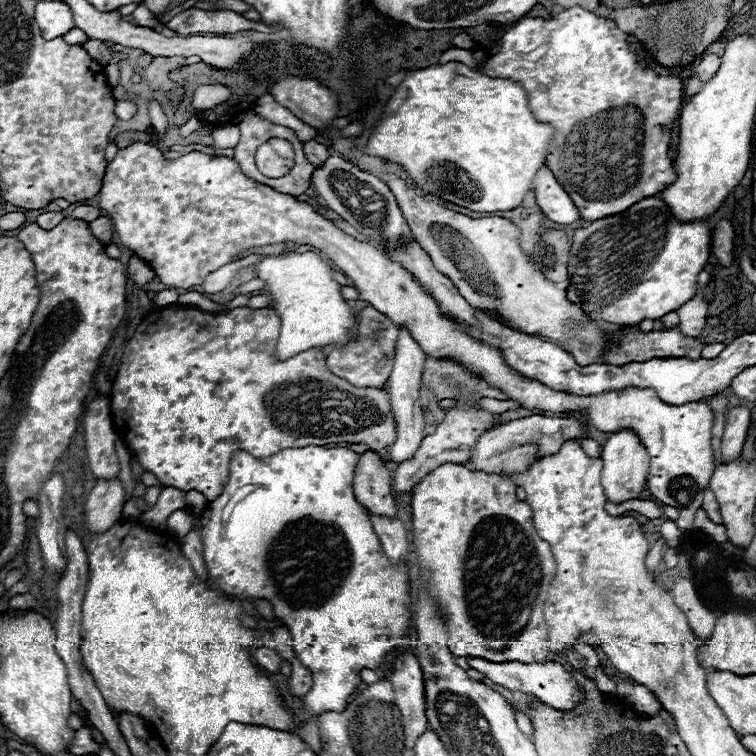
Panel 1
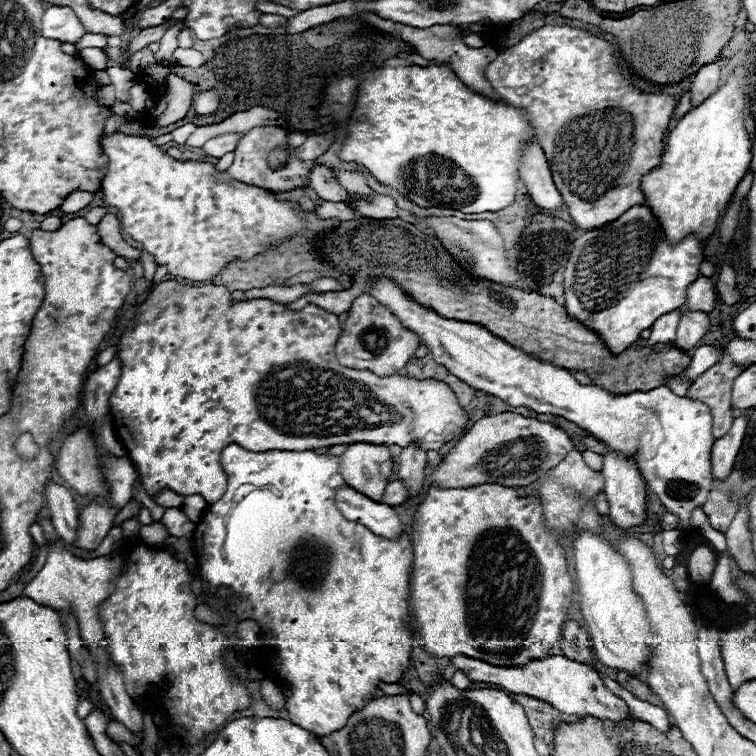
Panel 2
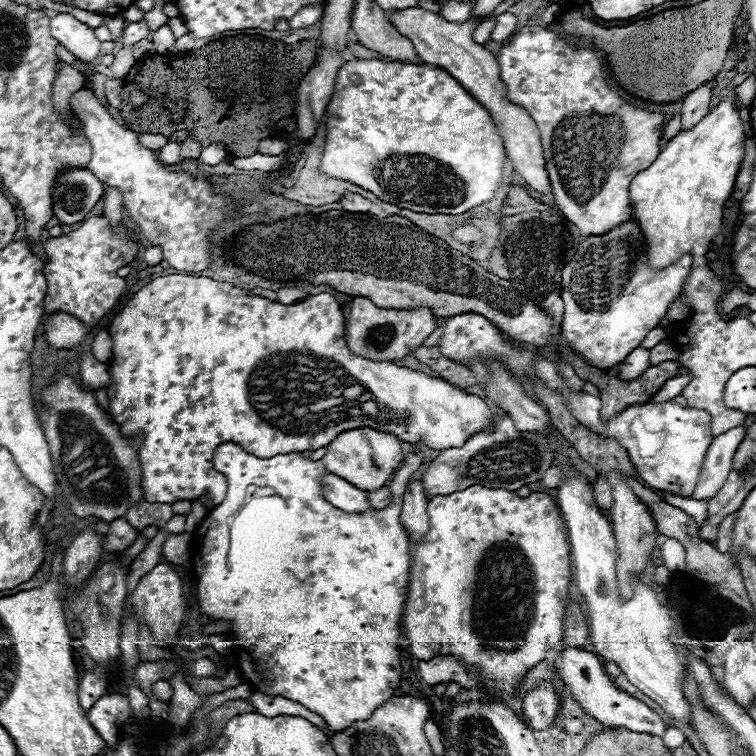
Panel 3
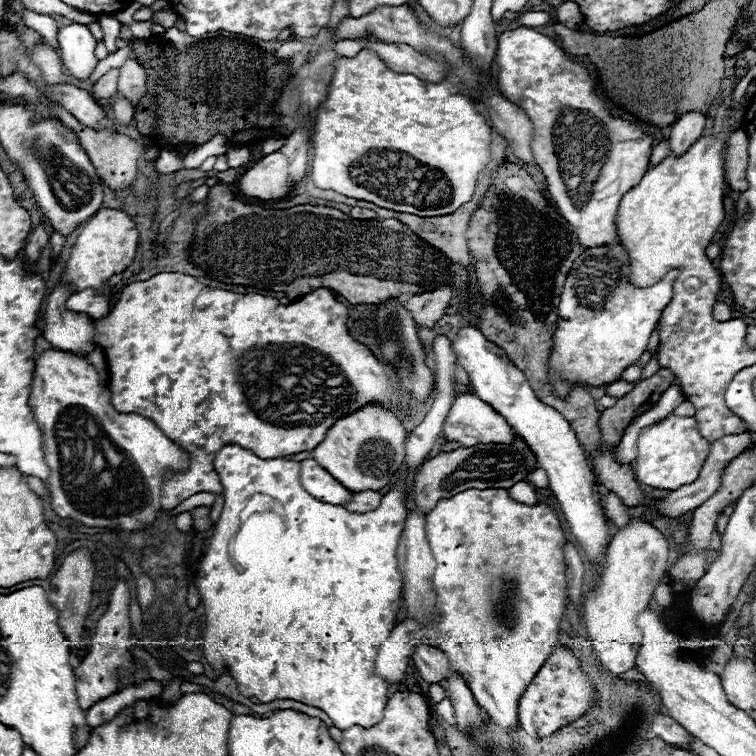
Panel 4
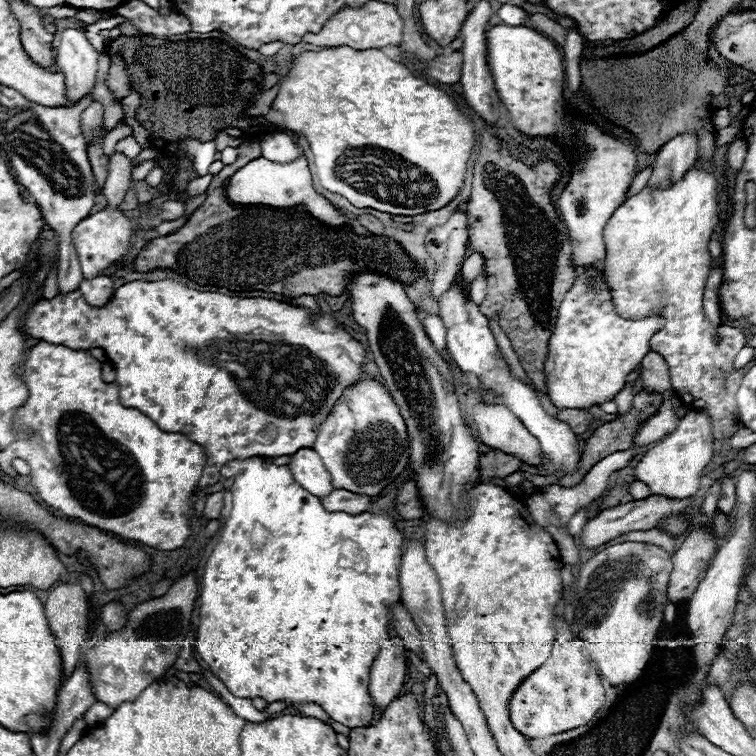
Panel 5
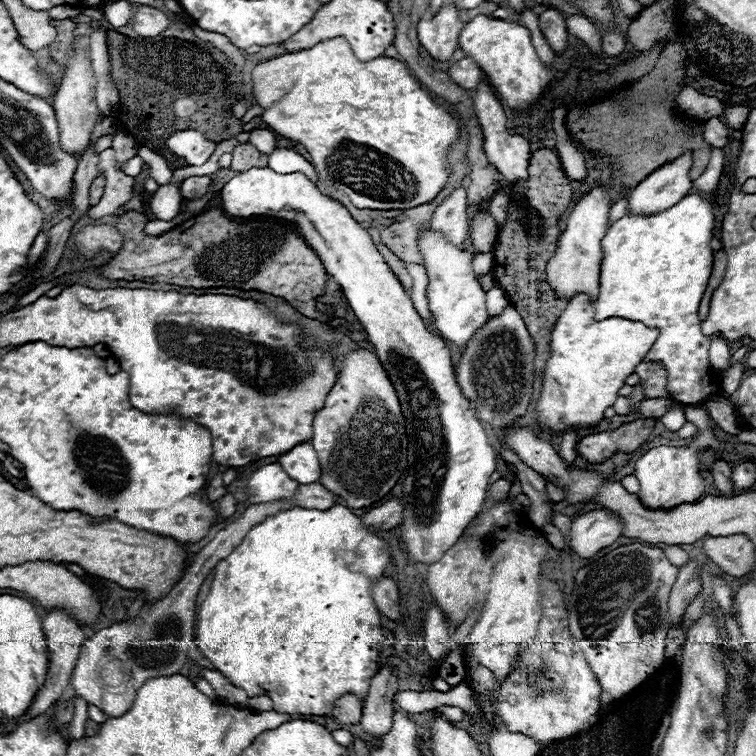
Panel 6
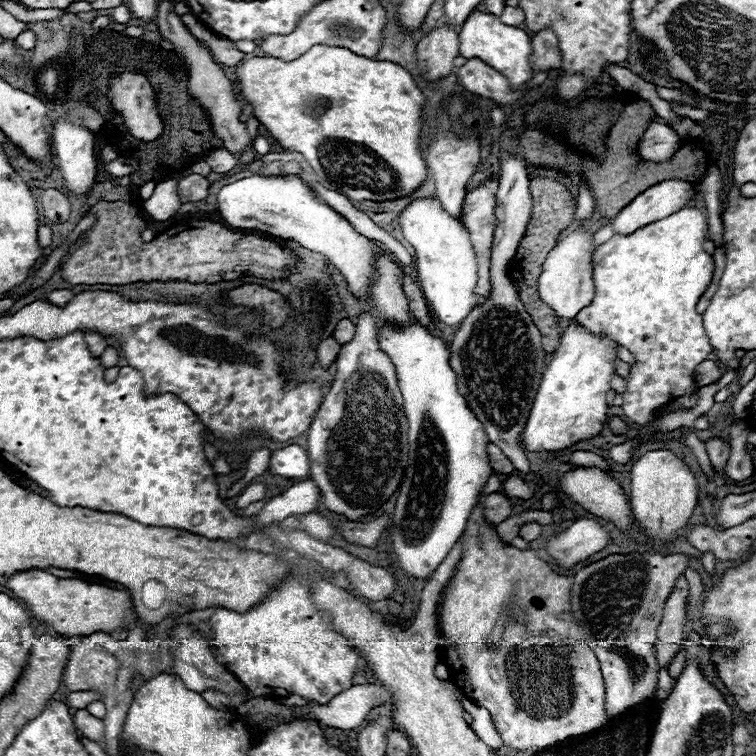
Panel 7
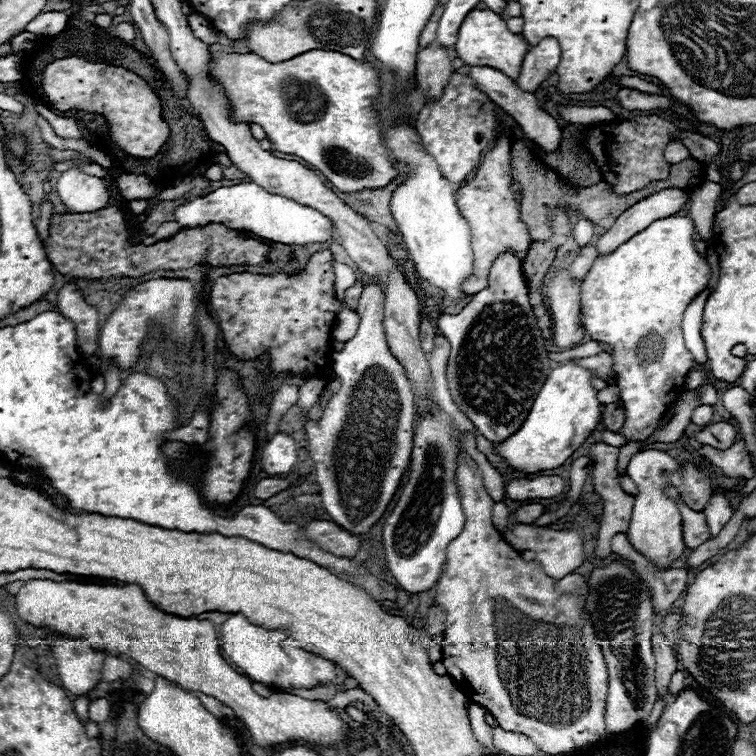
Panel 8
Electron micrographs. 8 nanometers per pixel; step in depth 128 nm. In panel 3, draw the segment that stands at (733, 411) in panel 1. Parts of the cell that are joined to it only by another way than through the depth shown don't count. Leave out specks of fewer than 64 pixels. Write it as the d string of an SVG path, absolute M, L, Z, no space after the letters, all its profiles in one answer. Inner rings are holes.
M736 426L712 440L692 498L708 500L724 486L728 472L732 470L732 456L736 452L736 448L740 446L740 442L744 440L744 436L746 436L746 428Z

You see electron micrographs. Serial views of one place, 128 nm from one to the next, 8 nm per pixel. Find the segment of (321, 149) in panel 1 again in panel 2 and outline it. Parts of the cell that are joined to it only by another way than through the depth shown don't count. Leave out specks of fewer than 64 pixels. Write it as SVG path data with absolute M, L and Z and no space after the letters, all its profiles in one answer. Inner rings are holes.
M314 166L312 176L310 176L310 186L316 190L316 194L322 200L340 202L340 200L344 200L348 196L346 190L340 188L338 182L332 178L330 168L326 168L326 166Z

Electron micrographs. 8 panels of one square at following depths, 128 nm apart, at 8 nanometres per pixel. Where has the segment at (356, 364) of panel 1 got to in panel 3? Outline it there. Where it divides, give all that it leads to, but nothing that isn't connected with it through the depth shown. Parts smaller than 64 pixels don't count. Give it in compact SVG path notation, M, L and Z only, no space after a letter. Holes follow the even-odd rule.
M354 296L346 320L346 346L352 354L370 358L376 362L402 360L412 350L422 346L422 342L434 332L436 318L428 308L420 310L396 310L396 308L378 308L372 300L364 296Z

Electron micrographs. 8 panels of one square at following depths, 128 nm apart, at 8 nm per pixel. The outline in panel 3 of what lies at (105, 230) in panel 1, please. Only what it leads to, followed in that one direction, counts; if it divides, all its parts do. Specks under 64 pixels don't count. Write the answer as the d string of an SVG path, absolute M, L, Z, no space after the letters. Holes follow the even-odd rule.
M106 188L106 196L104 196L104 216L108 218L110 226L118 226L122 220L122 200L120 194L116 192L116 188Z

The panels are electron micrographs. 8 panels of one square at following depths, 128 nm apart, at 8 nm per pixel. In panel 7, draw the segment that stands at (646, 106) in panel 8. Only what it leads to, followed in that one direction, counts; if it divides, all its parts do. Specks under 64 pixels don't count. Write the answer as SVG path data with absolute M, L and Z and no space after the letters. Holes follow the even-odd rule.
M670 104L670 106L672 106L672 110L674 110L676 114L688 116L688 118L692 118L692 120L696 120L696 122L702 122L702 120L706 120L706 118L708 118L708 114L706 114L704 110L692 110L692 108L678 106L678 104Z

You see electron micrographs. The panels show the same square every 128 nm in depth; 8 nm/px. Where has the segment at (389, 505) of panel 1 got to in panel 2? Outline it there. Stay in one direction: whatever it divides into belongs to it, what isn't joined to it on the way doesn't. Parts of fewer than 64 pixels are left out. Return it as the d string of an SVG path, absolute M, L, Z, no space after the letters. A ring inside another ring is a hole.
M350 444L340 458L340 472L346 484L370 500L382 502L394 466L388 446Z

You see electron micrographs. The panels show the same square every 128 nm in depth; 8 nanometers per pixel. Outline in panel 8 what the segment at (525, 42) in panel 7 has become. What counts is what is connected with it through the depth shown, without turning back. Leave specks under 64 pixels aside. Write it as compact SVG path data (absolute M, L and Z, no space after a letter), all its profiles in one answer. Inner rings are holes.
M474 8L472 12L468 12L468 16L464 18L464 24L460 26L458 40L456 40L456 54L468 66L488 64L490 68L500 68L500 72L504 72L512 80L516 80L520 76L526 52L528 52L528 42L524 40L524 36L510 32L504 18L490 10Z

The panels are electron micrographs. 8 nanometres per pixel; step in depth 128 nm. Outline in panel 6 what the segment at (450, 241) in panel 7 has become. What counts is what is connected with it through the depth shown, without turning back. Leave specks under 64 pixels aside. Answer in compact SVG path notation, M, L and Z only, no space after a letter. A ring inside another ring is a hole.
M426 230L420 236L420 250L424 254L426 274L428 274L428 302L436 318L434 326L446 342L452 342L456 348L464 348L468 340L488 322L488 312L484 306L484 290L474 278L472 254L452 244L446 244L440 234Z

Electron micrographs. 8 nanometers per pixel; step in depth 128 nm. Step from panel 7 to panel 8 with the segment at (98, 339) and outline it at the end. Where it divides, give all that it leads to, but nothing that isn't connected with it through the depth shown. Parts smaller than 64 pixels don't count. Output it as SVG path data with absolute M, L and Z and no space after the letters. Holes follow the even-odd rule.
M66 284L58 292L58 308L64 318L76 324L80 352L88 356L96 356L98 354L98 334L100 334L98 312L84 302L80 290L74 284Z

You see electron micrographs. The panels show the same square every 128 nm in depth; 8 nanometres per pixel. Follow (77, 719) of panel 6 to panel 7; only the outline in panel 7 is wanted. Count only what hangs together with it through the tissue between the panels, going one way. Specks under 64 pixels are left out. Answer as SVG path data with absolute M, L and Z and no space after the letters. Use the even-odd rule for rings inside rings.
M70 692L68 694L68 704L74 710L84 710L94 700L98 700L98 694L94 694L94 692Z

